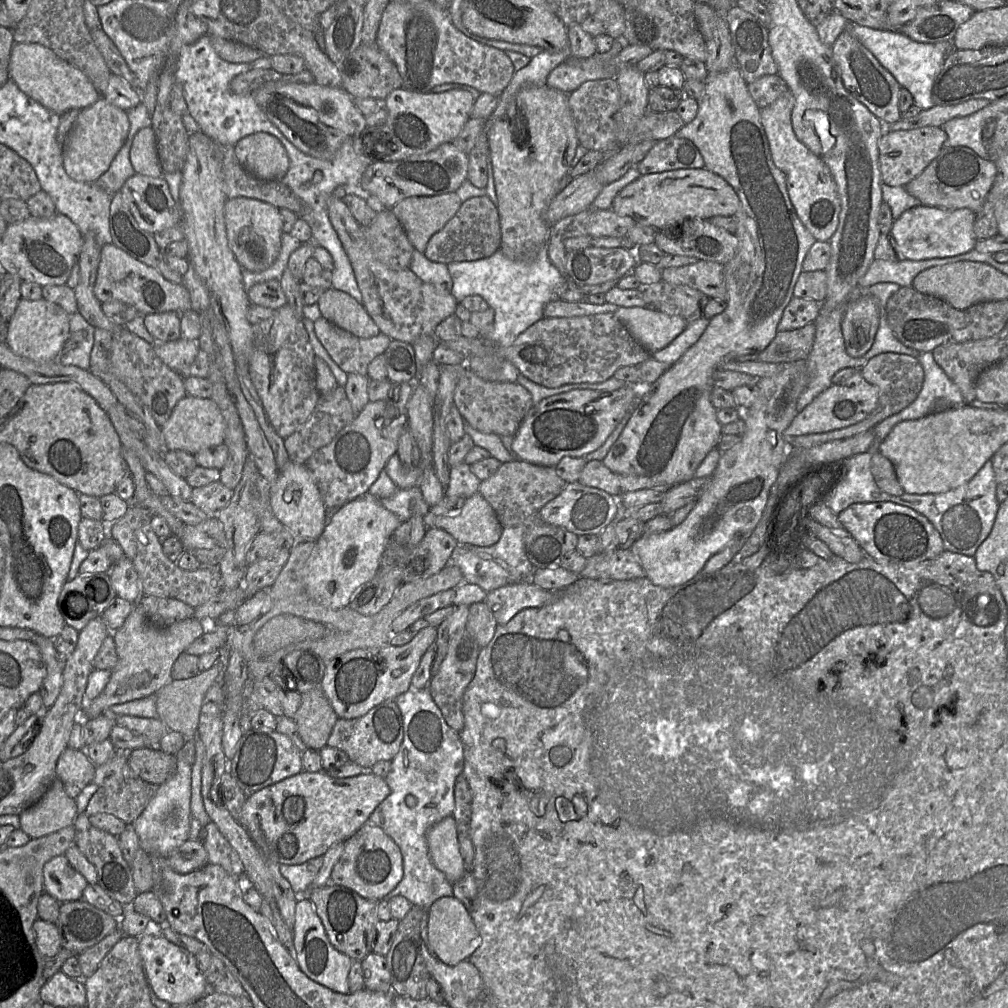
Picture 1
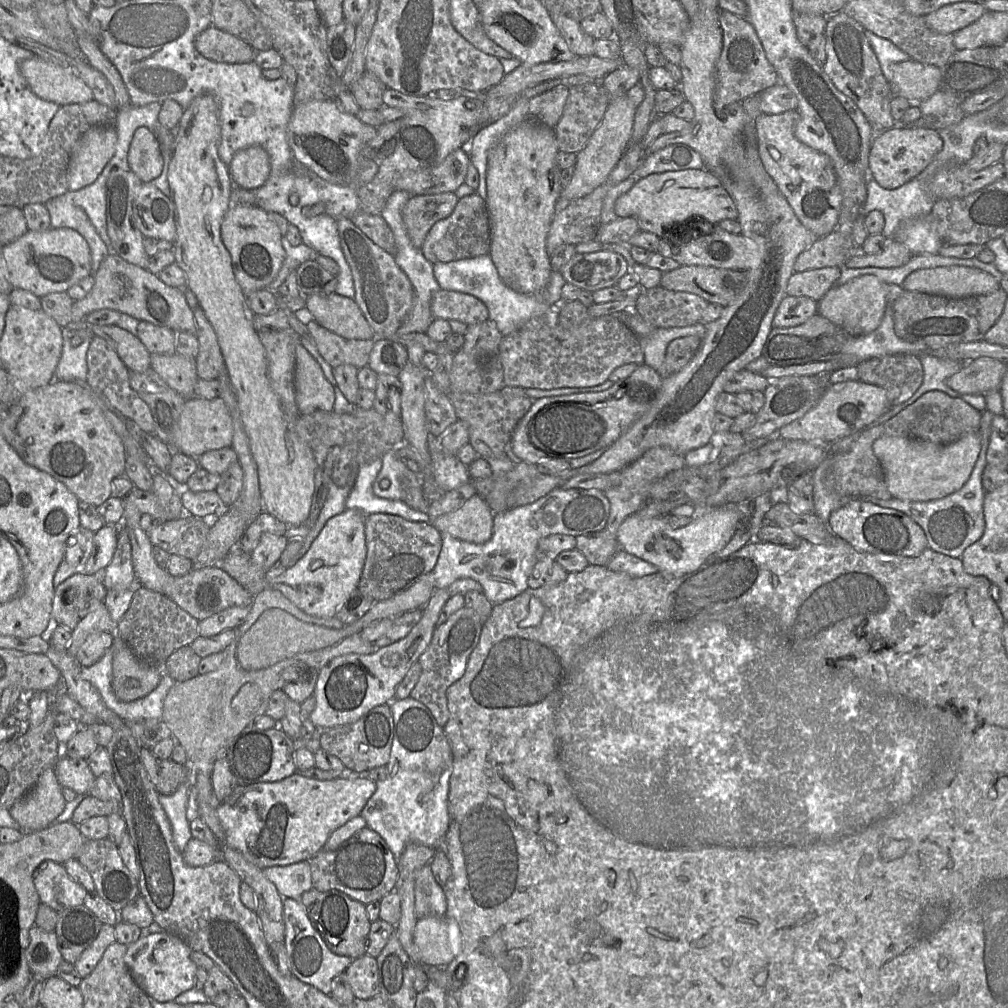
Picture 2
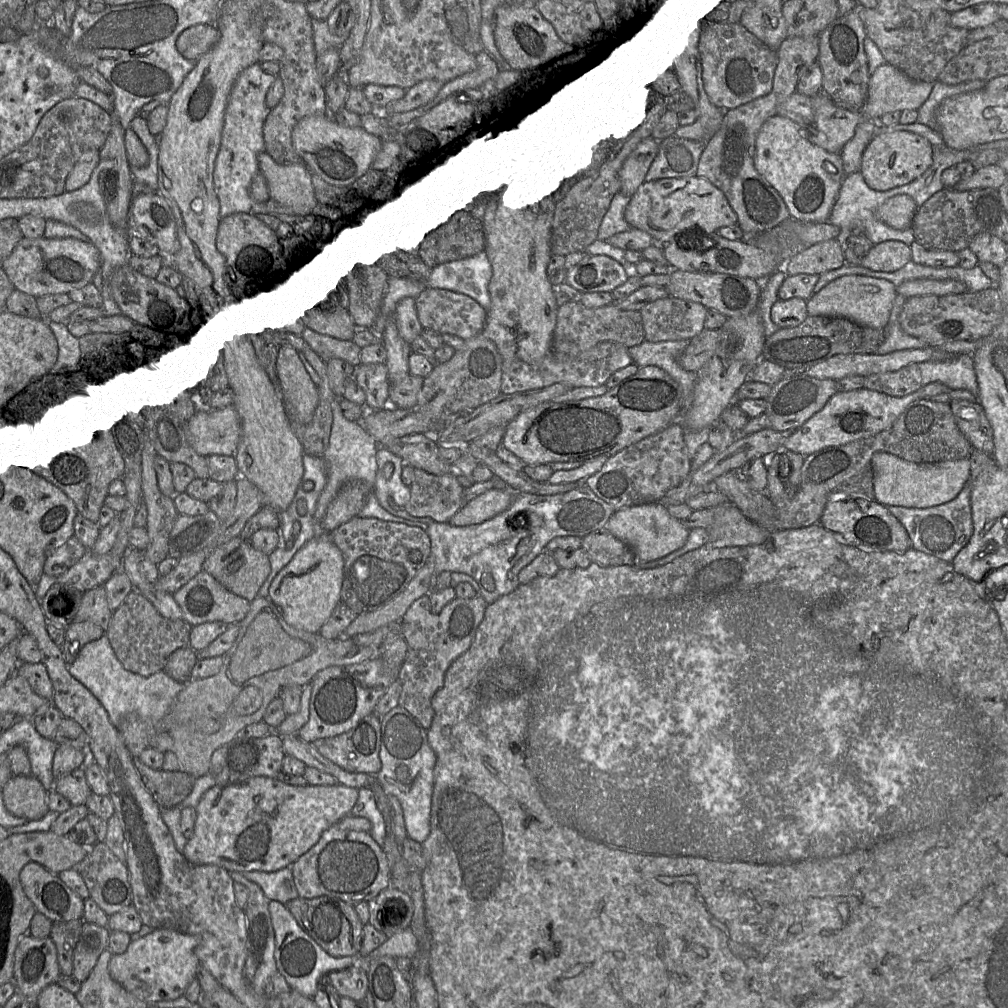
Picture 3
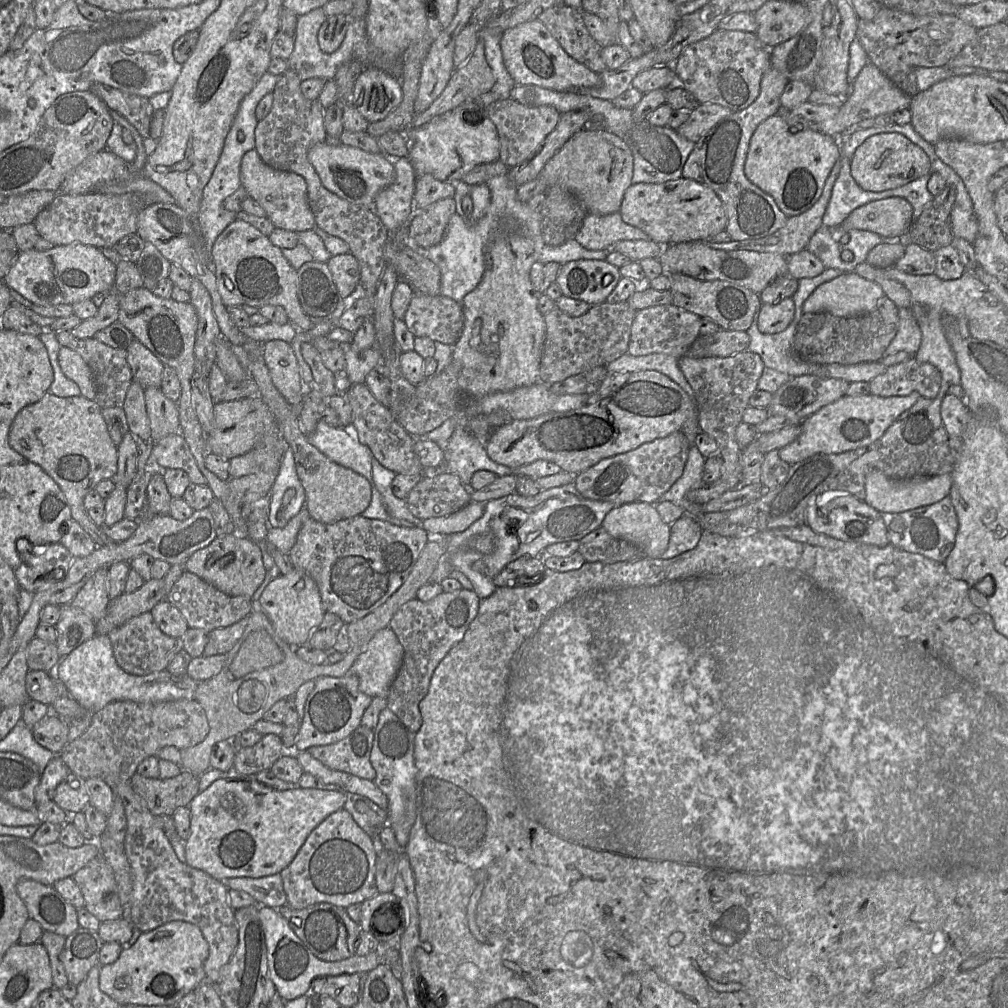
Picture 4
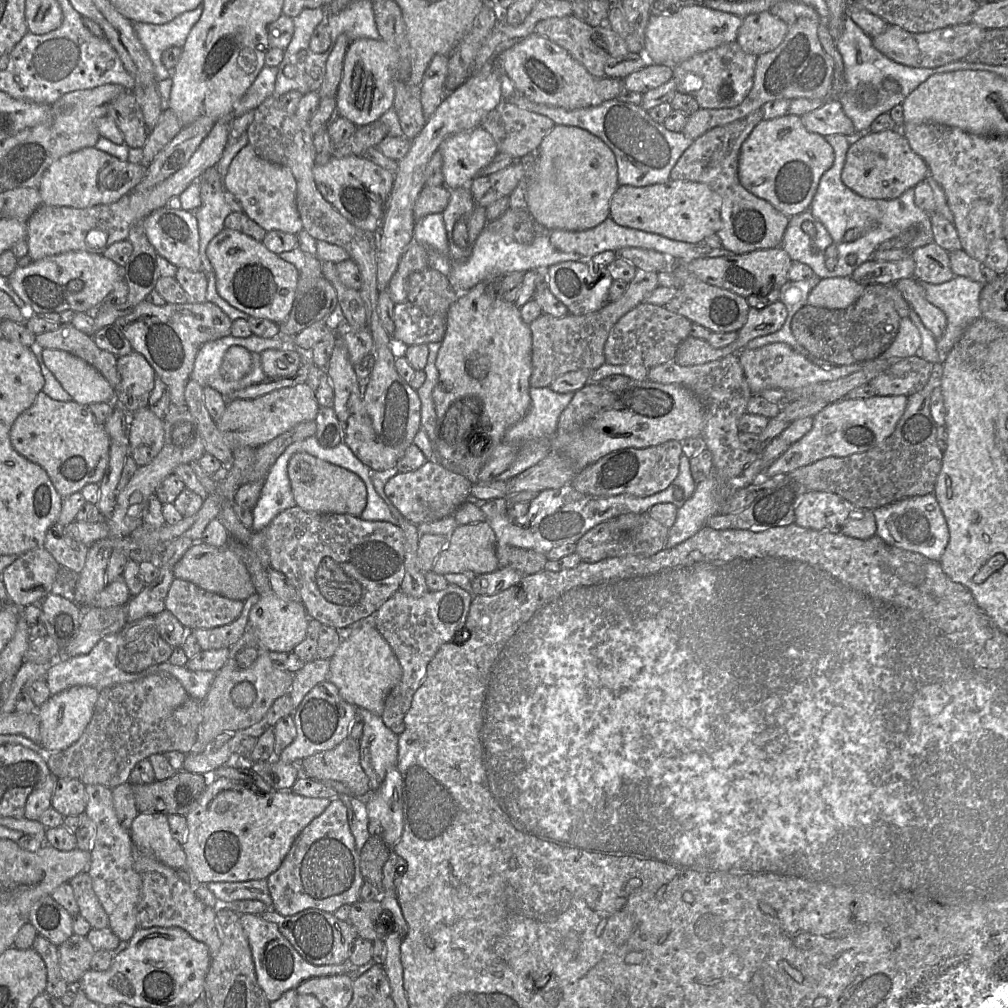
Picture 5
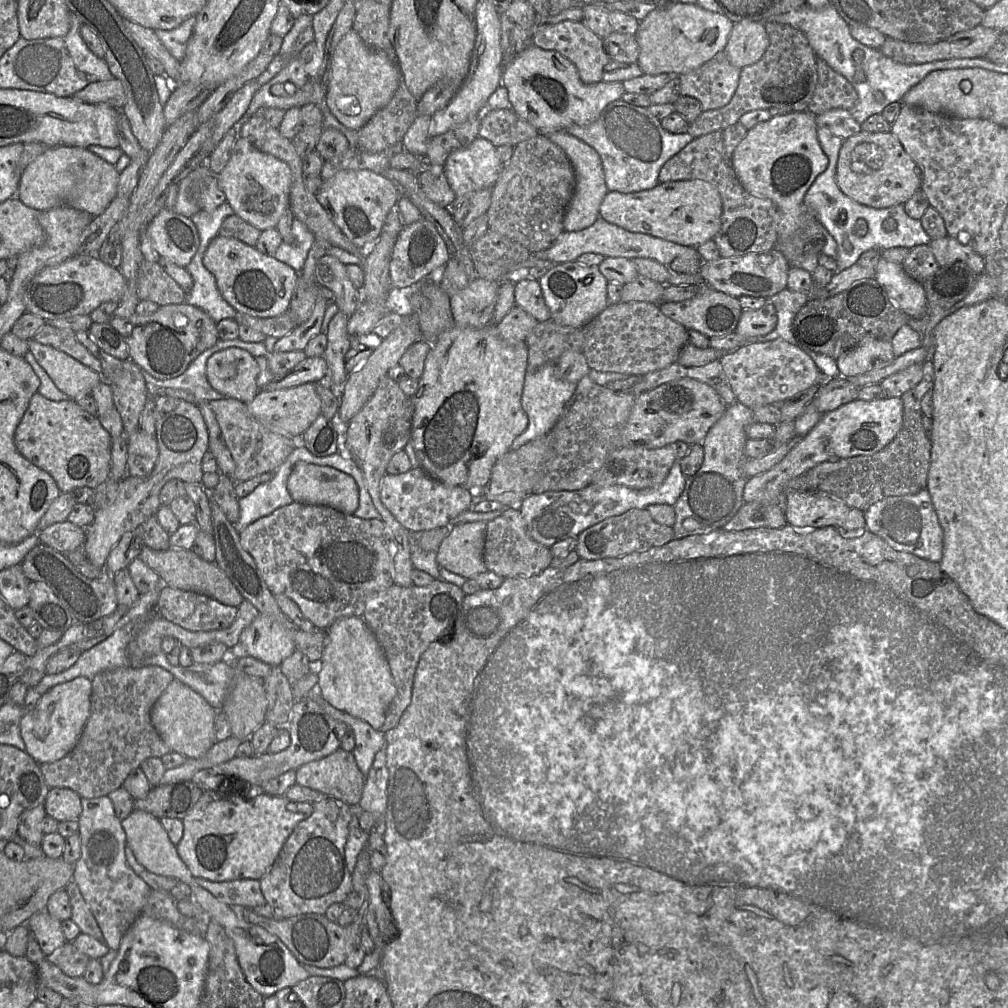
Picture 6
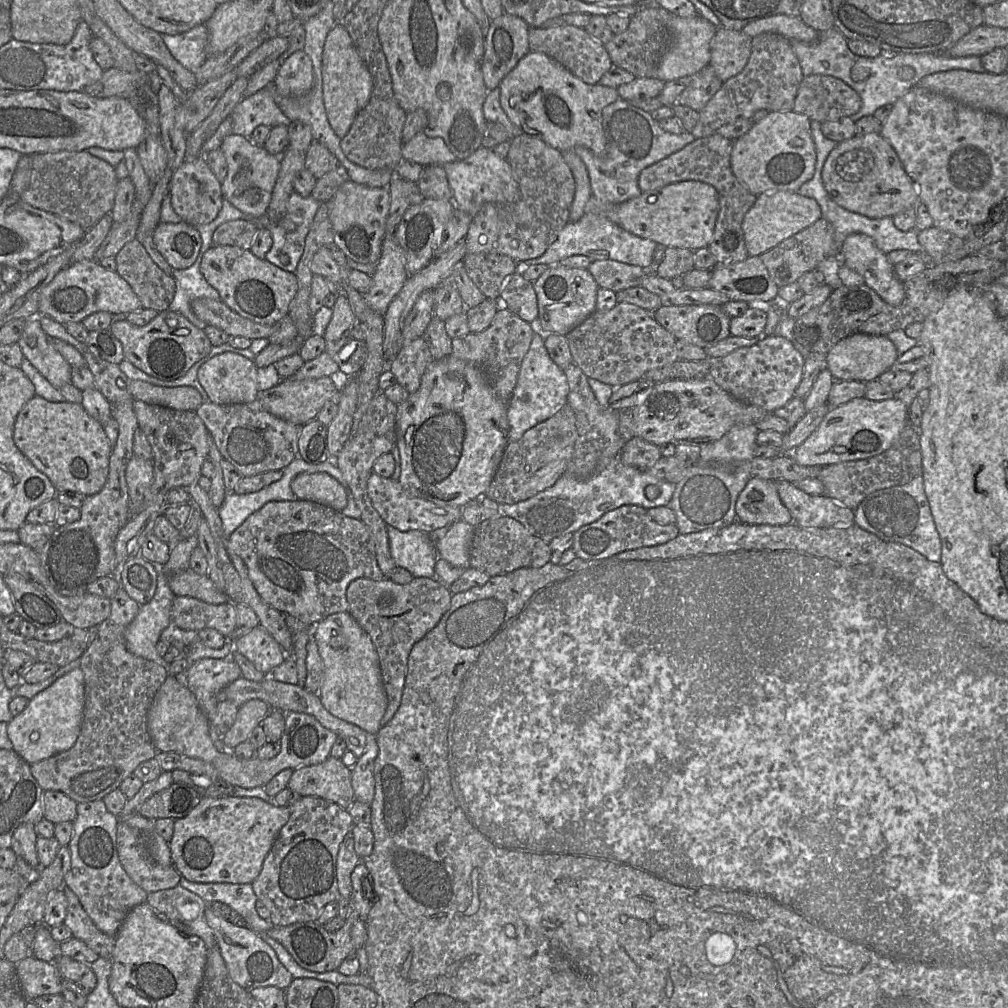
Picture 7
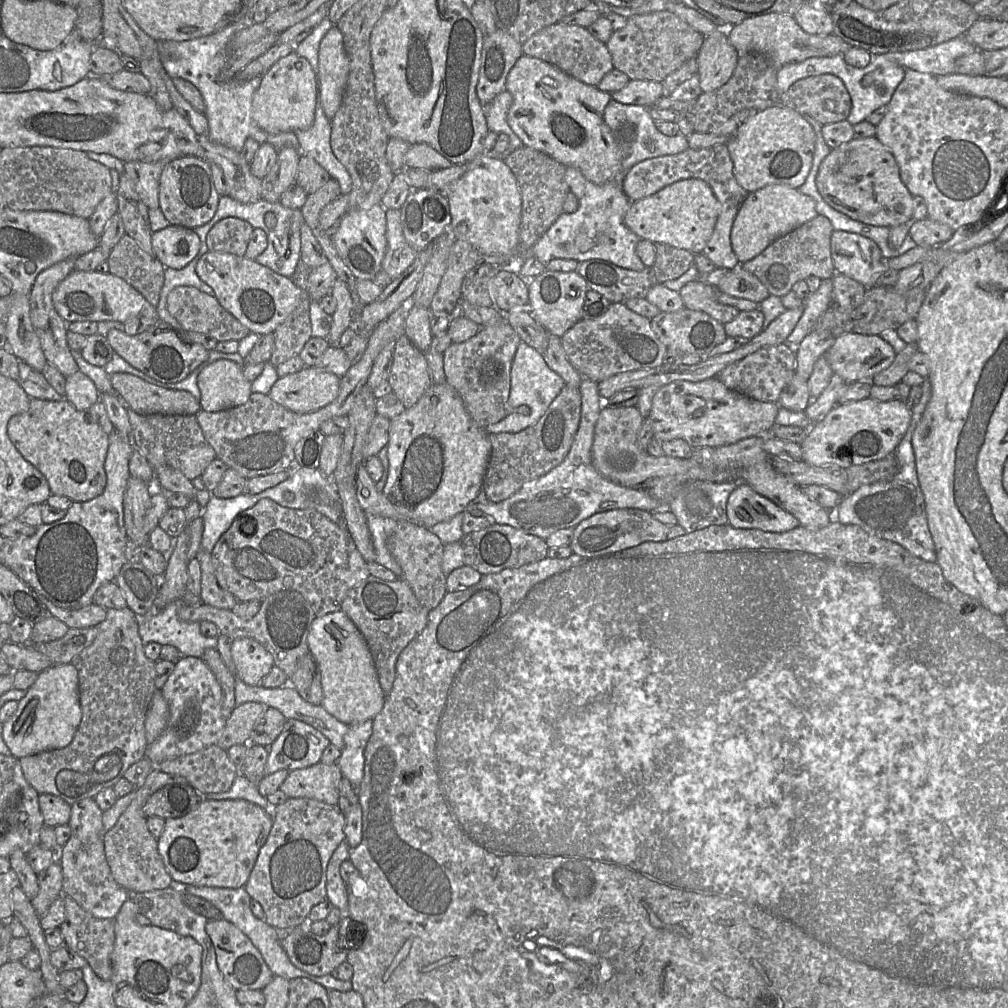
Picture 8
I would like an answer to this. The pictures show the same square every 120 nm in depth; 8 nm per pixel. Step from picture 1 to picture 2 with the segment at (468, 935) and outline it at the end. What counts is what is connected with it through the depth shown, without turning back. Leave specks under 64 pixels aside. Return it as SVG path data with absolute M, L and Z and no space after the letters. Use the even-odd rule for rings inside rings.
M427 916L417 921L413 941L418 951L418 962L446 967L462 946L459 926L447 917Z

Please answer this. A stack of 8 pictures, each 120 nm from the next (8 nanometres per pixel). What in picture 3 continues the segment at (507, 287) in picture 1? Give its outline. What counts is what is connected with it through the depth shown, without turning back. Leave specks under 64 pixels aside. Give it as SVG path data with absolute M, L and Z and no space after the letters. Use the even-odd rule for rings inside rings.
M483 250L473 256L434 265L427 279L427 286L468 295L487 313L491 304L488 291L491 276L492 268Z

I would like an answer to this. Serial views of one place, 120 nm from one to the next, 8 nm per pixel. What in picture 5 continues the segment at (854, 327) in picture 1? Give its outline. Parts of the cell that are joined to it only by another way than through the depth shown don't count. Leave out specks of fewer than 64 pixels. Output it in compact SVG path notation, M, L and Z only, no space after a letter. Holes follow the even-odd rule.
M831 277L821 279L810 291L807 305L844 309L853 304L862 294L864 284L851 277Z

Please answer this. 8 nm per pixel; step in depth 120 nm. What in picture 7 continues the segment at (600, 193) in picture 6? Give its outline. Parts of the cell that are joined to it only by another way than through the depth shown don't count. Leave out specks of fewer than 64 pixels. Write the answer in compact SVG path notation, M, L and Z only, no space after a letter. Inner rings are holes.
M574 150L561 151L575 181L575 196L569 213L569 221L576 222L584 214L584 207L590 199L591 186L586 165Z

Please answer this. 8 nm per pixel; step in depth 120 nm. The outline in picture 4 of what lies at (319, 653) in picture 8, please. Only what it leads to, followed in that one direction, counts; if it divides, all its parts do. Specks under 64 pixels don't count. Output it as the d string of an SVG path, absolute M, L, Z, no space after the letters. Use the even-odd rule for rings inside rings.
M379 630L354 661L350 672L359 680L361 692L386 697L403 662L404 650L394 631Z

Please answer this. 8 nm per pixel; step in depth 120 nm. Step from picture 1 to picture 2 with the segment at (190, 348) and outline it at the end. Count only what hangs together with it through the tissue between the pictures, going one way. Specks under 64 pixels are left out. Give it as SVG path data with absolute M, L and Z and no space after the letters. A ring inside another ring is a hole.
M177 353L171 355L150 354L150 367L178 394L185 399L194 396L198 381L195 358Z

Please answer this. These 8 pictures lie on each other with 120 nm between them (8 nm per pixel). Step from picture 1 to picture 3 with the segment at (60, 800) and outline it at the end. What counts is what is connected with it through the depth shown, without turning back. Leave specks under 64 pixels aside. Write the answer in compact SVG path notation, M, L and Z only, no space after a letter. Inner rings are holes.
M13 776L2 788L6 809L28 821L39 820L48 812L48 791L34 776Z

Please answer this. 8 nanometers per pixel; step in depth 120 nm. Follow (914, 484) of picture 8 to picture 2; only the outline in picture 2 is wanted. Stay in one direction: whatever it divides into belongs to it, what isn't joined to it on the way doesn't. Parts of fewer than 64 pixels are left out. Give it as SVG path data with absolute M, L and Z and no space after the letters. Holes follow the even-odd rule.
M989 410L982 412L979 428L981 438L980 454L968 481L958 491L944 498L930 501L907 501L895 498L881 500L875 497L862 497L862 499L883 508L894 509L908 515L923 529L928 548L954 558L960 558L968 546L982 537L985 530L983 504L986 491L982 485L982 474L988 464L986 453L992 418L993 413Z

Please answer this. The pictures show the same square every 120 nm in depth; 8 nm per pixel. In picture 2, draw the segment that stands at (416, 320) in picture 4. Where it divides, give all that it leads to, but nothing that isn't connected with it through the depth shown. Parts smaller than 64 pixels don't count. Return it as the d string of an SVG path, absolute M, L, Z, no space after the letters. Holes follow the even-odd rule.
M440 289L431 300L431 312L434 318L458 320L467 325L488 319L487 306L470 294Z

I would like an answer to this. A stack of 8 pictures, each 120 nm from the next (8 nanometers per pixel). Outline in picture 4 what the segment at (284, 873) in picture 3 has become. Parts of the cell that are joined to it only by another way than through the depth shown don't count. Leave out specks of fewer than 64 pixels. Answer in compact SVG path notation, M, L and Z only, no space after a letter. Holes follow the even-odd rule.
M280 873L258 878L233 877L221 881L229 890L247 892L259 905L279 908L287 903L287 896Z

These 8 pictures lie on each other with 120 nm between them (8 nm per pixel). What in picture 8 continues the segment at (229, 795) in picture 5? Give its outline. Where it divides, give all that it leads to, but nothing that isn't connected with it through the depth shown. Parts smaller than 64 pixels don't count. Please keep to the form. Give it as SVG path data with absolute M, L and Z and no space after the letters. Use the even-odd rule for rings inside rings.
M204 800L185 816L166 819L163 832L157 839L158 851L167 871L175 881L194 886L241 888L249 879L272 825L271 815L248 800Z

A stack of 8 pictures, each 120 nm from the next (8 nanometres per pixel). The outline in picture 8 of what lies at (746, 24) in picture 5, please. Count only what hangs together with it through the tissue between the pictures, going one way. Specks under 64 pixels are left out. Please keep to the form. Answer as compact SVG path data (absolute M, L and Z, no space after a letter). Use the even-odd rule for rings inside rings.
M718 28L708 34L696 55L697 74L703 93L724 85L732 76L738 59L739 54L725 29Z

